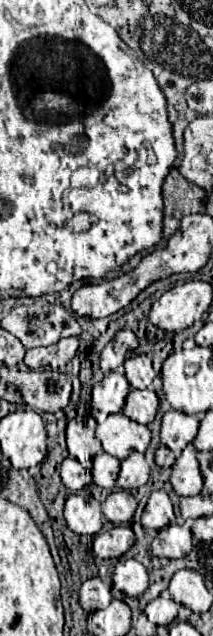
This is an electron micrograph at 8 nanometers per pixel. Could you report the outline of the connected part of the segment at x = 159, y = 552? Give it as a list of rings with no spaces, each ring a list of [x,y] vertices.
[[[169,524],[163,530],[159,530],[157,538],[151,544],[151,552],[157,558],[183,558],[193,550],[191,542],[191,530],[187,526]]]

